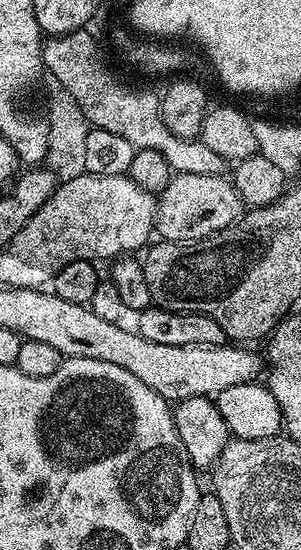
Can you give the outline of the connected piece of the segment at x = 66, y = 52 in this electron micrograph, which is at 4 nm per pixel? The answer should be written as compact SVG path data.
M83 28L65 36L46 38L42 42L41 61L44 70L59 79L77 100L90 126L124 137L135 149L161 152L175 173L220 175L226 161L197 139L181 140L165 126L160 111L160 96L147 89L123 83L104 63L100 42L85 35Z

